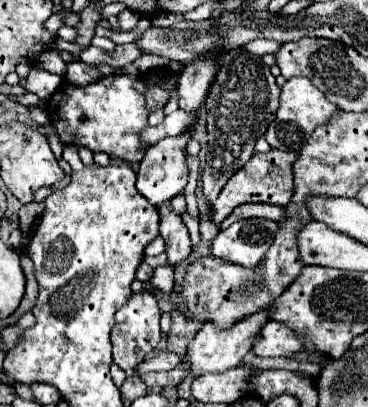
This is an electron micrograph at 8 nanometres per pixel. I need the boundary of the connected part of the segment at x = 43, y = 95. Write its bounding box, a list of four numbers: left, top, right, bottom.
[21,67,63,99]

